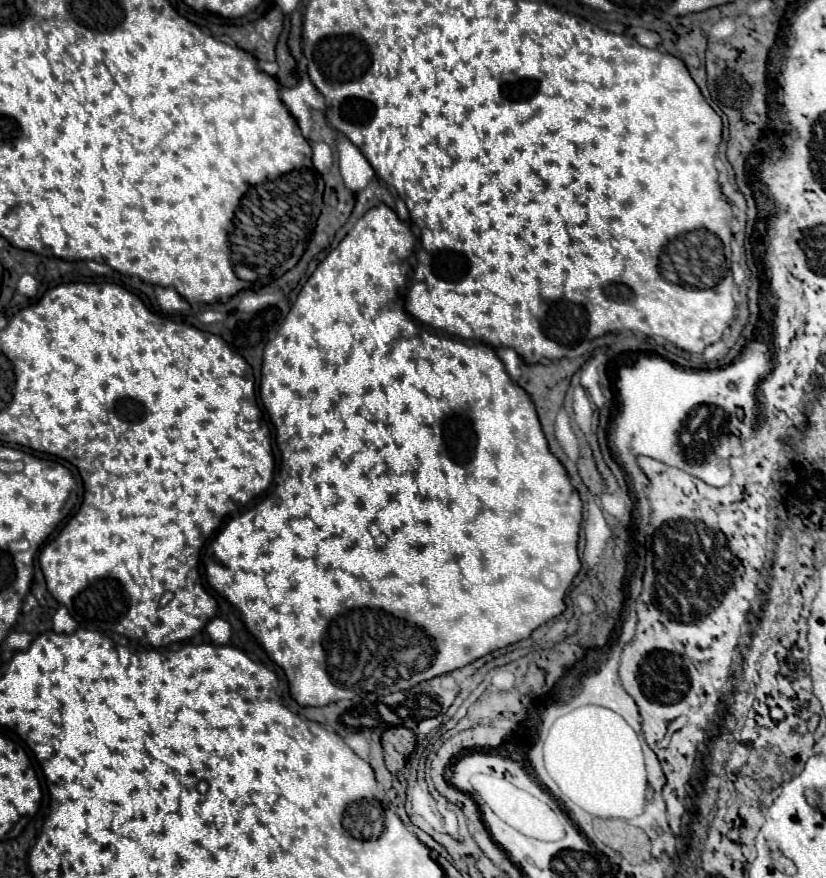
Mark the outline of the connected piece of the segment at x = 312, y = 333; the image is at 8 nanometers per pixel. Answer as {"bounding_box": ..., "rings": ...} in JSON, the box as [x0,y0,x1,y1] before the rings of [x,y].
{"bounding_box":[205,205,581,707],"rings":[[[379,205],[369,209],[357,223],[355,227],[345,235],[345,239],[335,247],[335,251],[331,251],[327,255],[325,261],[319,263],[319,267],[315,269],[315,273],[309,277],[309,281],[303,285],[297,301],[291,305],[291,311],[283,323],[283,327],[277,331],[277,335],[273,335],[273,339],[269,339],[267,347],[263,351],[263,367],[261,367],[261,383],[259,383],[259,397],[263,407],[267,409],[271,423],[275,425],[277,431],[277,447],[281,451],[281,469],[279,469],[279,477],[277,477],[277,485],[273,489],[273,493],[269,497],[265,497],[259,505],[251,507],[249,511],[233,517],[217,535],[215,539],[207,545],[209,551],[209,559],[211,565],[205,565],[205,575],[207,575],[207,583],[221,595],[225,597],[231,605],[235,605],[241,613],[241,621],[245,623],[245,627],[249,629],[249,633],[257,639],[257,643],[267,651],[267,655],[283,669],[287,681],[289,681],[289,693],[291,697],[301,705],[301,707],[321,707],[333,701],[341,701],[341,699],[353,699],[361,693],[375,693],[375,695],[389,695],[395,691],[405,691],[409,687],[415,687],[423,681],[429,681],[437,675],[461,669],[473,661],[477,661],[479,657],[493,653],[497,649],[503,649],[507,645],[513,645],[517,641],[527,639],[537,627],[541,627],[545,621],[559,617],[565,609],[563,603],[563,595],[567,591],[567,587],[571,585],[573,577],[577,575],[577,571],[581,569],[579,557],[577,557],[577,539],[579,539],[579,523],[581,523],[581,499],[577,495],[577,491],[573,489],[573,485],[569,483],[569,477],[563,469],[563,465],[549,453],[547,447],[547,439],[541,431],[535,407],[529,399],[529,395],[517,387],[509,375],[503,369],[503,363],[499,361],[499,357],[495,355],[495,351],[487,345],[465,345],[463,341],[451,339],[451,337],[443,337],[443,335],[435,335],[429,333],[425,329],[419,329],[419,325],[411,319],[409,313],[405,313],[405,301],[403,297],[399,297],[401,293],[405,293],[405,285],[407,285],[407,275],[409,275],[409,263],[407,263],[407,251],[413,251],[415,245],[415,235],[411,233],[409,227],[405,227],[395,211],[391,211],[387,205]]]}

